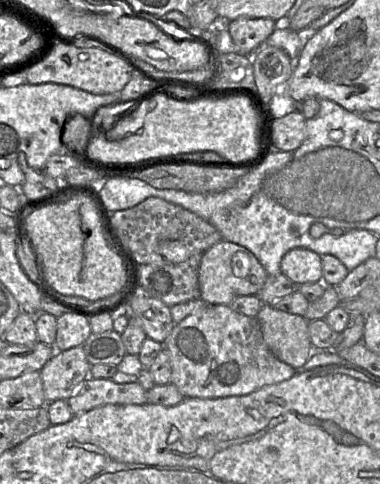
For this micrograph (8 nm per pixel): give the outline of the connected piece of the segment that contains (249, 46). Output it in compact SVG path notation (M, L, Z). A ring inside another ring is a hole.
M239 17L228 23L228 31L239 54L251 57L277 27L270 18Z

